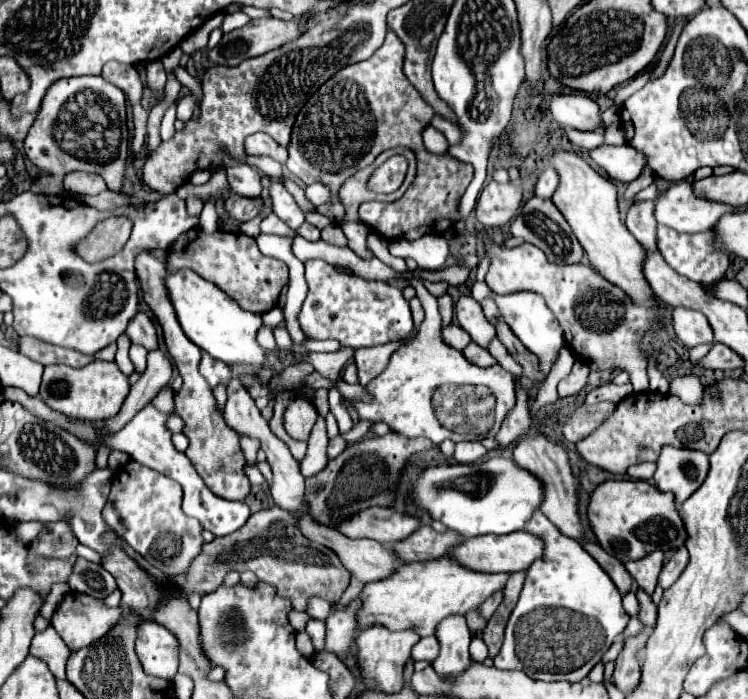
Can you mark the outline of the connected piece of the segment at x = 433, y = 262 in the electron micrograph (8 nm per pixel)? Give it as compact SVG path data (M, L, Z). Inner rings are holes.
M425 235L417 241L391 241L389 253L395 257L411 257L417 261L419 269L437 271L441 263L447 261L449 241L443 235Z

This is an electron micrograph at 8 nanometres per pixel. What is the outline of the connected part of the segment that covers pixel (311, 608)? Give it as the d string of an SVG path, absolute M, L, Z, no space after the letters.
M311 597L307 603L307 613L317 617L317 615L327 615L329 613L329 603L319 599L319 597Z

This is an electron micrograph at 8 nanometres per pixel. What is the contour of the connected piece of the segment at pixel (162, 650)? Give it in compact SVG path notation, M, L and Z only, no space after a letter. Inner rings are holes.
M141 623L135 651L147 675L173 681L179 671L179 641L167 627L159 623Z

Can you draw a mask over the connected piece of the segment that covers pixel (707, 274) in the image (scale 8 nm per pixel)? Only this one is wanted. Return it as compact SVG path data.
M657 225L657 249L663 255L663 259L669 263L669 267L673 267L679 275L683 275L683 277L687 277L699 285L705 285L705 287L711 287L717 281L721 281L725 277L729 265L731 265L729 253L715 245L715 233L713 231L711 233L683 235L671 227Z

